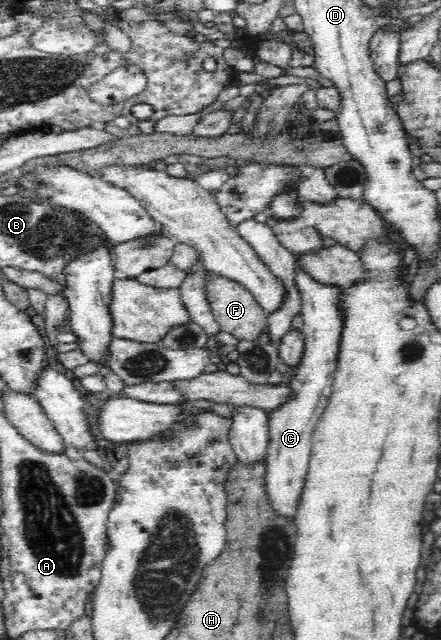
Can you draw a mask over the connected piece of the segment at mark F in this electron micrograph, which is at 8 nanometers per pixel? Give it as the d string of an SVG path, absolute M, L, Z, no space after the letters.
M208 273L210 273L210 278L206 278L205 282L206 300L220 331L229 332L240 340L253 339L262 329L266 329L267 315L265 310L242 283L216 273Z

